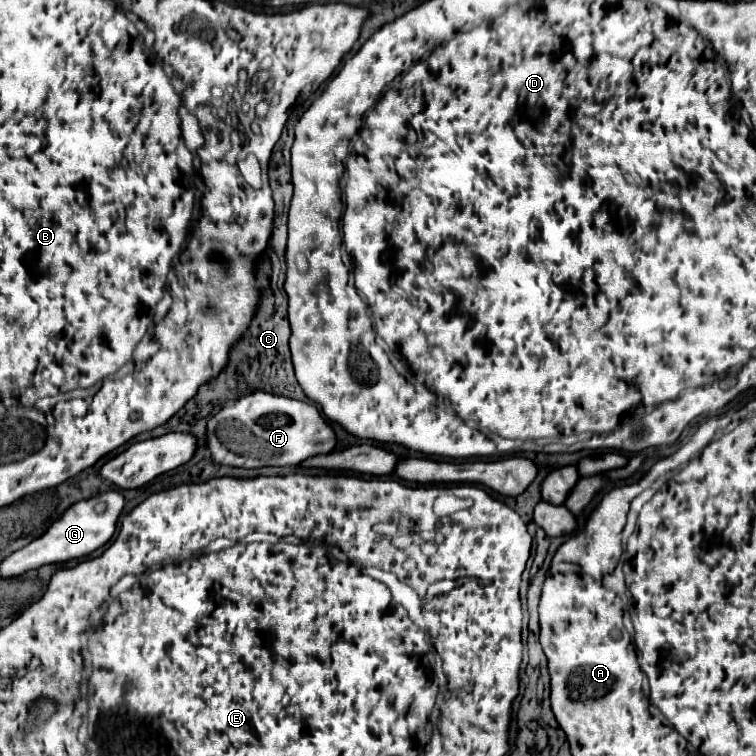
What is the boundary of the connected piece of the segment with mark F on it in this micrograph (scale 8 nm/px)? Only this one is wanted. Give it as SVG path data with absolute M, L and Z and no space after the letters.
M251 393L207 419L207 449L213 463L229 467L299 465L303 459L335 449L335 433L315 405L273 393Z

